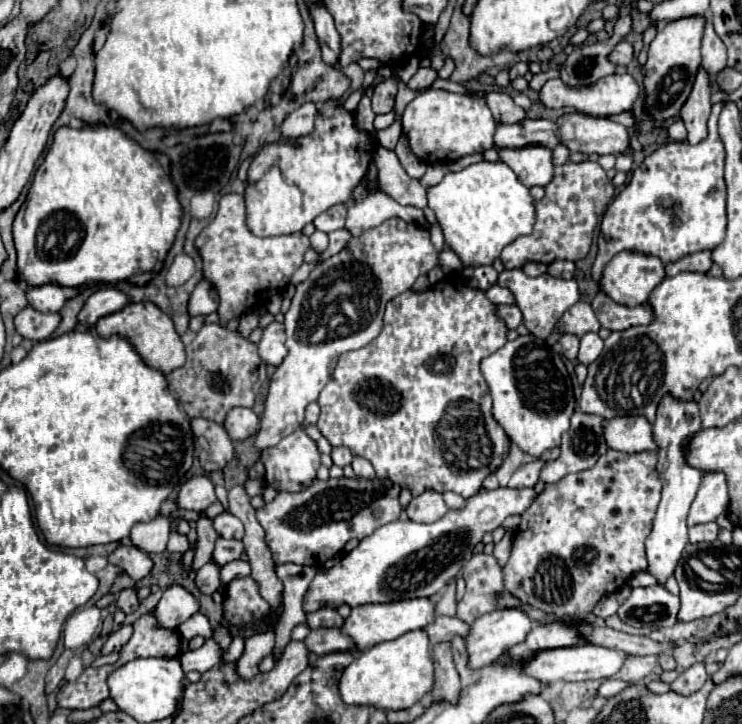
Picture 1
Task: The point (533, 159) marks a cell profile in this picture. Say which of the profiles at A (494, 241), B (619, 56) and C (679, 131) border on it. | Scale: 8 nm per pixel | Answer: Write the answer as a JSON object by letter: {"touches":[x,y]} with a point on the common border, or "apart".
{"A":{"touches":[514,173]},"B":"apart","C":"apart"}

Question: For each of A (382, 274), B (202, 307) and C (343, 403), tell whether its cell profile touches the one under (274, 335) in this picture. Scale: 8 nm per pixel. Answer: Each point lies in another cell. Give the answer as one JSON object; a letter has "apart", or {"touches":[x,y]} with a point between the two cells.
{"A":{"touches":[284,344]},"B":"apart","C":"apart"}

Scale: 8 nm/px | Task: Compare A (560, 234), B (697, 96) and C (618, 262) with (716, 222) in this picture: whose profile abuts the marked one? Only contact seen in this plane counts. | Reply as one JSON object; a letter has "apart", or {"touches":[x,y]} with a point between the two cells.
{"A":{"touches":[604,212]},"B":{"touches":[704,139]},"C":{"touches":[630,250]}}

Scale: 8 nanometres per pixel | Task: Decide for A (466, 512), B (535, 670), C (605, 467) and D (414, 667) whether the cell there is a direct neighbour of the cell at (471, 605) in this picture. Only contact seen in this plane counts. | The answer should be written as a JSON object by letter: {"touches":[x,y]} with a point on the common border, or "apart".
{"A":{"touches":[467,562]},"B":"apart","C":{"touches":[503,580]},"D":"apart"}

